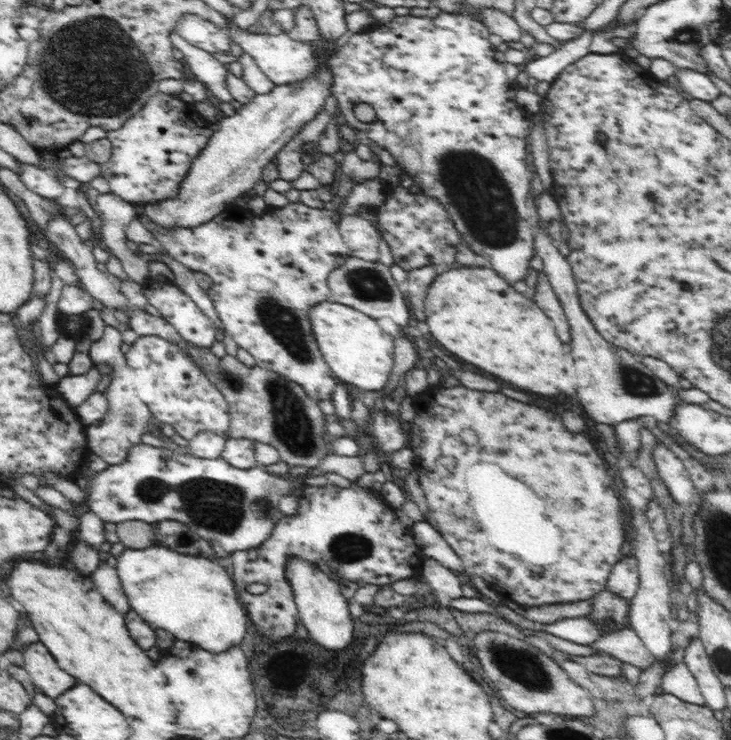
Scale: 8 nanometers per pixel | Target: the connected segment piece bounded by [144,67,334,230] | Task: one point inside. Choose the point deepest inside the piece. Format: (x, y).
(229, 166)

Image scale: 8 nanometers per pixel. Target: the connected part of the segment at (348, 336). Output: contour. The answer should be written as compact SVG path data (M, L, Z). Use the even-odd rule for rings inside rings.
M333 300L312 306L310 320L317 346L339 382L374 394L386 386L394 368L394 337L386 334L376 320Z

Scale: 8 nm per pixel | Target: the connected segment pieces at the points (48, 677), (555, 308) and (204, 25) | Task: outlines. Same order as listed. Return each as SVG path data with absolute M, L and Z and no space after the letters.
M29 644L21 653L24 657L23 667L33 685L40 688L40 693L54 699L78 684L76 678L70 678L70 674L58 668L56 660L50 656L44 644Z
M544 272L538 274L538 285L532 298L536 300L536 304L548 314L548 318L552 318L552 322L556 324L556 332L560 336L560 340L564 344L571 344L571 333L568 319L564 314L564 309L560 304L559 298L553 291L550 281Z
M185 14L176 23L174 31L186 42L209 53L230 51L227 32L200 16Z

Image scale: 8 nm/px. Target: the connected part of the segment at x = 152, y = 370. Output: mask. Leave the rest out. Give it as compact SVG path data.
M140 335L126 356L128 367L136 368L136 388L158 422L169 424L186 440L199 432L225 435L230 424L228 402L185 350L167 339Z

